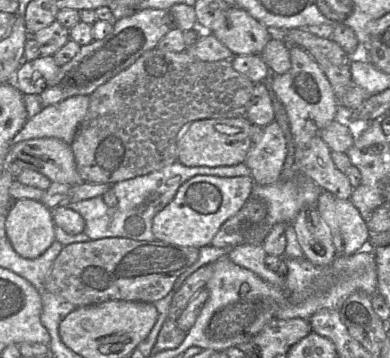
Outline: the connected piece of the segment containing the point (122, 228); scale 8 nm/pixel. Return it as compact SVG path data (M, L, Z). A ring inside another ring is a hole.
M177 160L160 170L111 185L118 199L115 207L107 206L102 196L65 204L83 217L85 229L82 233L70 235L56 226L55 238L63 246L74 242L97 240L106 237L124 237L138 241L152 241L156 239L152 231L154 216L171 202L179 187L195 175L214 175L219 177L251 176L251 171L244 162L233 166L190 167ZM173 177L175 177L175 182L168 185L168 180ZM150 192L157 192L158 197L155 200L150 200Z

